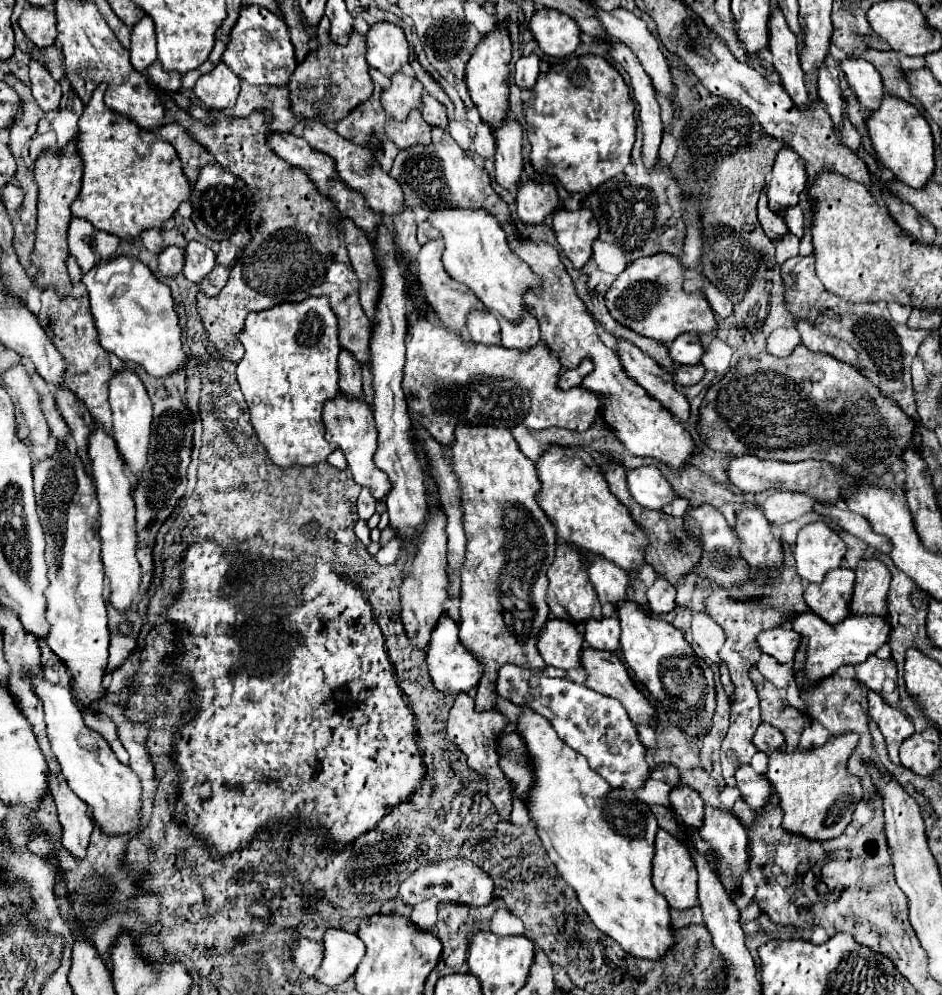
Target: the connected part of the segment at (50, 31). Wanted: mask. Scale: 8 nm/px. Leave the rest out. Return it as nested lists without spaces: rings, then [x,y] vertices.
[[[27,7],[19,17],[21,31],[41,49],[51,47],[57,37],[55,13],[43,7]]]

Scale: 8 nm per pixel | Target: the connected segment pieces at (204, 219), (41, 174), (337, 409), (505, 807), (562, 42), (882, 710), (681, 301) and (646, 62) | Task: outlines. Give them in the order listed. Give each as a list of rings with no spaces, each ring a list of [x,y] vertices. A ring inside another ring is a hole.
[[[213,163],[201,169],[193,185],[191,205],[193,205],[191,219],[197,231],[211,241],[223,241],[247,225],[247,217],[251,215],[251,209],[253,209],[253,197],[247,185],[239,177],[235,177],[233,173],[227,173],[219,163]]]
[[[75,137],[67,143],[63,151],[43,151],[39,161],[35,163],[35,181],[39,185],[39,221],[37,221],[37,241],[35,241],[35,251],[31,255],[33,267],[37,267],[43,273],[43,287],[55,285],[59,293],[69,293],[71,291],[71,281],[67,273],[67,227],[71,221],[71,203],[77,199],[81,191],[81,171],[83,171],[83,161],[77,153]]]
[[[339,393],[335,399],[327,401],[327,405],[323,409],[323,425],[325,425],[325,439],[329,443],[335,443],[345,453],[345,459],[349,463],[355,483],[369,489],[377,501],[385,499],[387,493],[391,491],[391,481],[373,463],[373,455],[377,449],[377,427],[375,427],[369,405],[365,401],[347,401],[345,395]]]
[[[465,693],[455,697],[455,703],[449,711],[449,721],[447,721],[447,737],[467,755],[467,763],[473,771],[477,771],[481,777],[487,779],[487,797],[491,799],[495,811],[499,813],[499,817],[503,821],[511,819],[511,787],[503,775],[503,771],[497,765],[497,735],[499,731],[503,731],[507,727],[507,717],[501,715],[499,711],[483,711],[483,713],[475,713],[473,709],[473,699],[467,697]]]
[[[539,7],[529,25],[541,51],[551,57],[567,57],[581,43],[581,31],[565,13]]]
[[[869,693],[869,715],[885,737],[891,761],[899,765],[899,745],[915,733],[913,723],[899,709],[887,705],[877,693]]]
[[[659,253],[651,257],[641,257],[639,261],[633,261],[627,265],[627,269],[617,275],[617,279],[611,283],[605,303],[611,313],[611,317],[633,329],[639,335],[651,337],[661,343],[669,343],[669,357],[675,363],[681,365],[697,365],[701,363],[701,343],[695,333],[709,333],[715,329],[715,313],[711,311],[707,299],[695,291],[695,293],[685,293],[683,291],[683,279],[685,277],[685,267],[679,263],[677,257],[669,253]]]
[[[621,7],[613,9],[611,13],[597,9],[597,15],[599,15],[599,21],[603,23],[603,27],[607,29],[607,35],[609,35],[611,39],[619,39],[623,45],[627,45],[627,47],[639,57],[639,61],[641,61],[645,73],[651,77],[655,89],[657,89],[667,101],[671,101],[671,99],[673,99],[673,93],[675,93],[675,87],[673,87],[673,81],[671,81],[671,71],[669,71],[669,65],[667,65],[665,55],[663,55],[661,49],[659,49],[657,39],[649,33],[647,25],[645,25],[639,17],[635,17],[633,13],[629,13],[627,9],[621,9]]]

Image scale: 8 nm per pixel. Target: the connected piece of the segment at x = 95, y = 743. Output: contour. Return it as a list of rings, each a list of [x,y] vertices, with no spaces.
[[[31,677],[35,695],[43,701],[47,735],[51,751],[61,765],[69,787],[91,807],[91,815],[99,829],[111,837],[127,835],[139,827],[141,819],[141,781],[139,777],[111,751],[109,743],[83,723],[83,713],[77,709],[69,689],[49,683],[45,677]]]

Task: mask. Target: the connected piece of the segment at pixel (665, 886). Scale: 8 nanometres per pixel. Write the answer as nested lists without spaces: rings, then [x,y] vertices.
[[[665,829],[657,831],[655,837],[655,857],[653,857],[653,885],[657,893],[661,893],[669,907],[673,909],[691,909],[697,905],[697,869],[695,861],[691,861],[691,853],[685,843],[681,843],[675,835]]]

